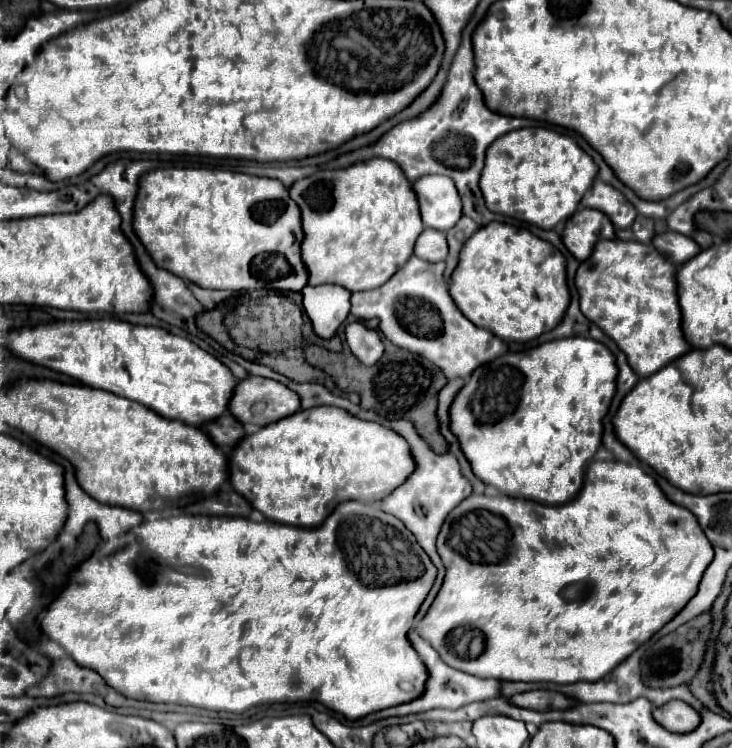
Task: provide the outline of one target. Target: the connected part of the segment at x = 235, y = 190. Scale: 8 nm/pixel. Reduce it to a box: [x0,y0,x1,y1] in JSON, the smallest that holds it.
[133,168,307,290]

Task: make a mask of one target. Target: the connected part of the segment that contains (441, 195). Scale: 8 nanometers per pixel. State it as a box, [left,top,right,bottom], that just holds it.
[413,176,461,230]

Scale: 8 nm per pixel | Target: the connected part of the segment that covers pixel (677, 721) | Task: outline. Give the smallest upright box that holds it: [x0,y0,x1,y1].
[653,700,701,732]

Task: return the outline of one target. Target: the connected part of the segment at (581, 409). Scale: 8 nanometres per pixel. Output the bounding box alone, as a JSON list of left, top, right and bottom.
[449,338,615,506]

